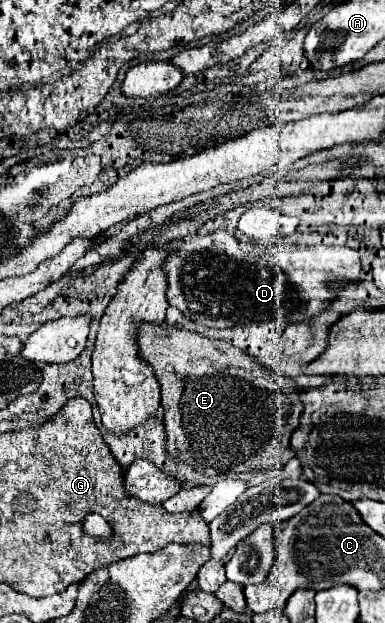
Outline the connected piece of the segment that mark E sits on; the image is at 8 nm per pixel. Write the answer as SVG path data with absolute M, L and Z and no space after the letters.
M165 322L163 326L141 326L139 346L143 360L153 366L155 376L161 384L161 406L165 410L165 428L167 428L165 446L171 456L183 458L197 472L207 476L233 474L235 454L237 454L237 472L269 470L281 466L283 460L293 456L289 440L291 434L299 428L303 402L299 400L299 390L283 382L283 376L279 372L261 366L249 354L231 344L207 340L195 332L175 330L175 326L171 326L169 322Z

